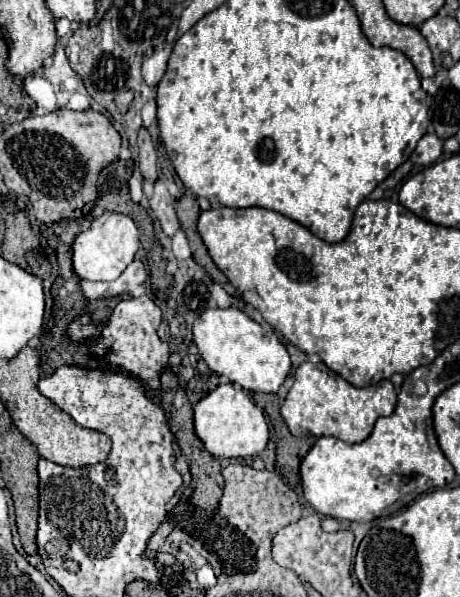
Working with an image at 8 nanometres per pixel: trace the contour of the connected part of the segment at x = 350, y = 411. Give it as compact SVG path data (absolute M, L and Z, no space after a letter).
M305 361L295 371L295 383L281 405L281 415L295 437L311 433L315 437L331 435L345 443L361 443L373 431L373 425L379 415L385 417L393 413L395 403L397 393L389 379L383 379L377 385L353 387L343 377L327 369L323 363Z

